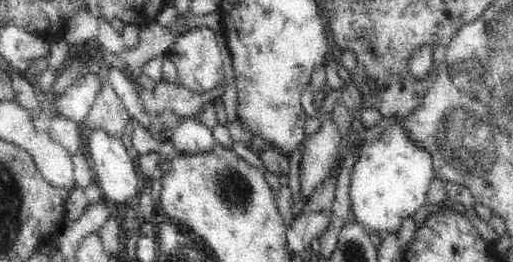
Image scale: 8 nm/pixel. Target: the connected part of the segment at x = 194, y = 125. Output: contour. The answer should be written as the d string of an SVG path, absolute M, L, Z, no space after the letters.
M186 115L179 126L172 126L170 140L179 152L205 152L215 146L213 131L199 119Z

